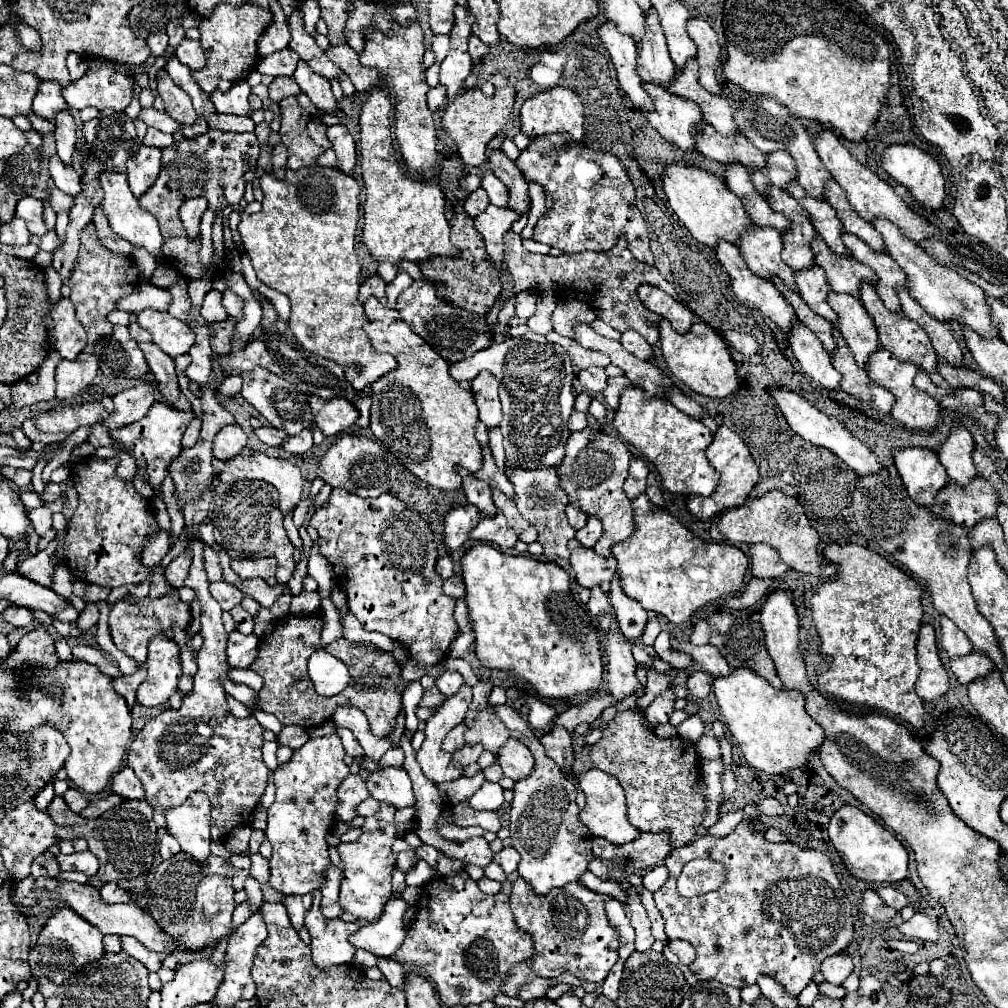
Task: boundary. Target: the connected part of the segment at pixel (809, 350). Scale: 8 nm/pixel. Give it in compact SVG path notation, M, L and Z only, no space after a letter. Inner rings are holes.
M794 325L790 331L790 349L798 359L802 371L810 375L818 385L826 385L826 389L840 389L840 373L834 369L830 355L822 347L822 341L808 331L804 325Z

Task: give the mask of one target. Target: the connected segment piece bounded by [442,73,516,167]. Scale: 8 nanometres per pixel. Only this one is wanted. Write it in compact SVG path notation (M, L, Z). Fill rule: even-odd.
M498 73L490 81L496 87L494 97L486 97L478 89L468 89L450 101L444 109L444 115L442 115L444 131L454 139L462 161L466 165L472 165L472 167L478 167L486 161L486 155L484 155L486 145L504 129L504 125L510 119L512 107L514 107L514 95L516 95L514 87L508 85L506 79L500 77Z

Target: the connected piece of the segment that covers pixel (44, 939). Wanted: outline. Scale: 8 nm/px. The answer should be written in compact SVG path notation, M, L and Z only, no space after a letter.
M62 905L48 919L48 923L42 927L38 943L32 947L30 957L28 957L30 969L32 969L32 973L38 979L40 977L48 977L52 983L60 985L70 975L76 975L78 971L82 971L82 967L86 963L102 959L102 955L106 953L106 949L102 945L102 939L104 939L104 935L98 929L94 929L86 919L82 919L80 915L76 915L70 907Z

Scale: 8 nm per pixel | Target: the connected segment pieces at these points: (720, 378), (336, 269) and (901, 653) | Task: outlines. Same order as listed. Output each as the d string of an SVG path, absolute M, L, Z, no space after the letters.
M662 319L658 327L660 327L662 355L664 355L670 371L684 385L688 385L692 391L696 391L700 395L706 395L706 397L712 397L712 399L724 399L740 387L738 375L736 375L736 365L734 365L734 361L730 357L730 351L728 351L728 343L708 323L698 321L684 335L676 333L672 329L670 321L666 321L666 319Z
M312 165L298 171L288 169L284 179L276 179L272 173L264 173L260 177L260 187L264 191L262 211L256 215L242 211L242 221L238 225L238 233L244 241L244 251L252 259L258 279L290 299L292 315L288 325L308 351L314 351L342 365L344 375L354 389L360 391L366 385L372 385L398 365L390 355L376 355L362 327L366 323L366 315L358 303L360 265L354 249L354 237L360 219L360 185L354 181L354 177L338 169Z
M832 543L832 545L826 545L824 555L826 555L828 561L832 561L834 565L838 565L840 577L834 579L834 583L830 583L830 585L820 585L814 591L814 597L812 597L812 619L814 619L814 625L816 625L818 635L820 635L820 651L832 659L830 669L818 677L818 689L822 693L826 693L826 695L840 697L840 699L844 699L846 703L850 703L854 707L862 707L862 709L864 707L870 707L870 709L888 711L890 717L896 717L900 721L906 721L914 729L922 729L924 727L924 703L922 703L922 699L914 691L914 683L916 683L918 673L920 673L920 667L916 663L916 637L918 637L920 619L922 619L922 605L920 605L922 587L914 579L910 579L902 569L898 569L896 565L892 565L888 559L884 559L876 551L870 551L870 549L860 547L860 545L836 545L836 543Z

